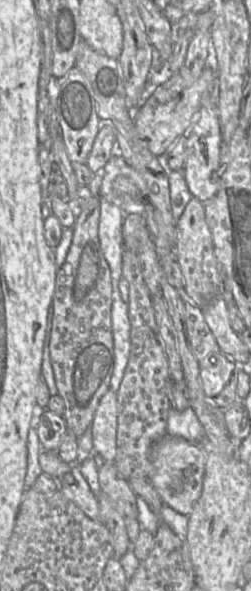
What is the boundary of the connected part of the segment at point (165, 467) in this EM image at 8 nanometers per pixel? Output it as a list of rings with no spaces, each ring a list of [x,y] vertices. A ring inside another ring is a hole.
[[[165,435],[151,448],[152,475],[150,482],[158,493],[163,505],[168,505],[176,512],[189,515],[201,492],[205,473],[206,452],[198,443]]]

